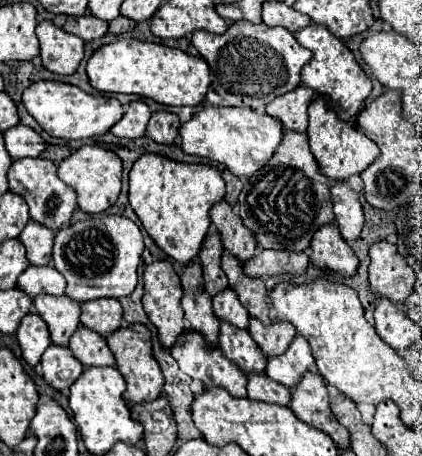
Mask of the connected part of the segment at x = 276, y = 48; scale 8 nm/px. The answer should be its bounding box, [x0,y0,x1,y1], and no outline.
[191,21,311,109]

